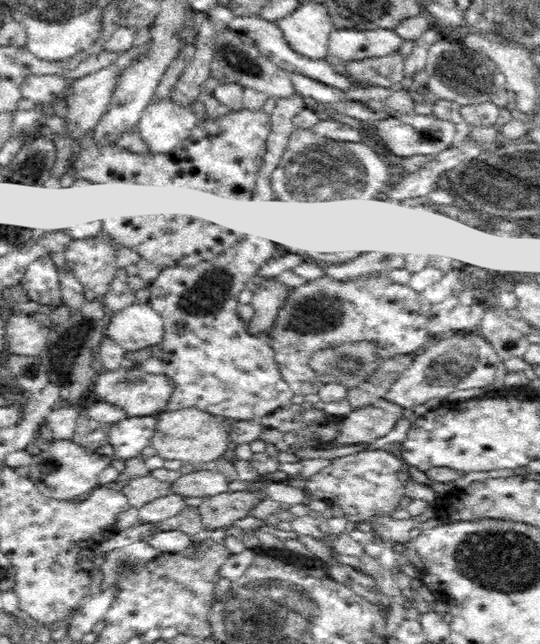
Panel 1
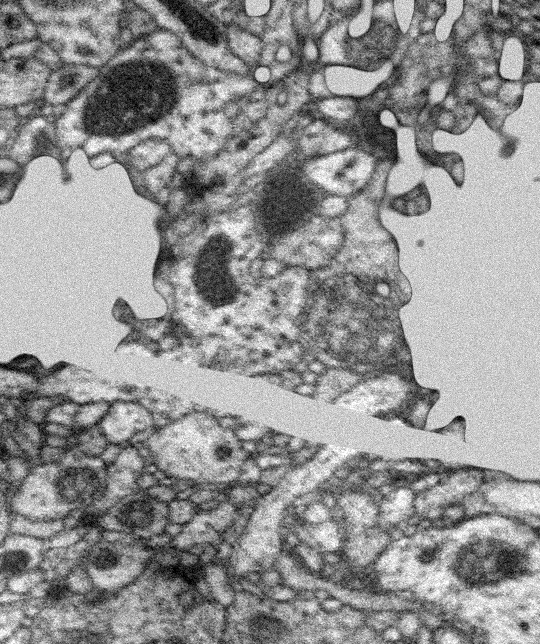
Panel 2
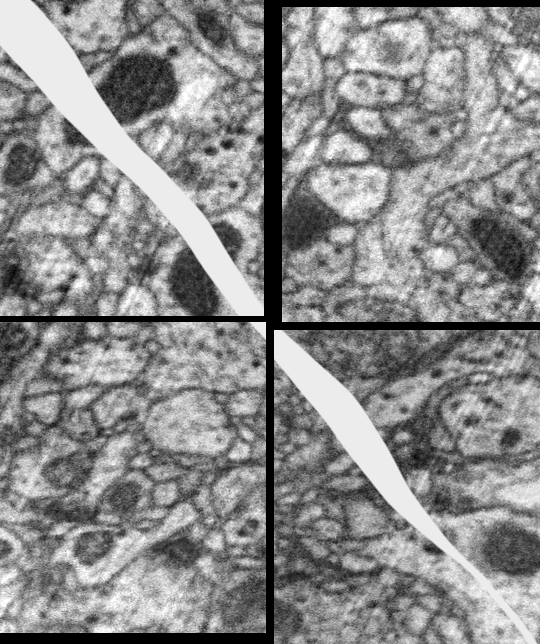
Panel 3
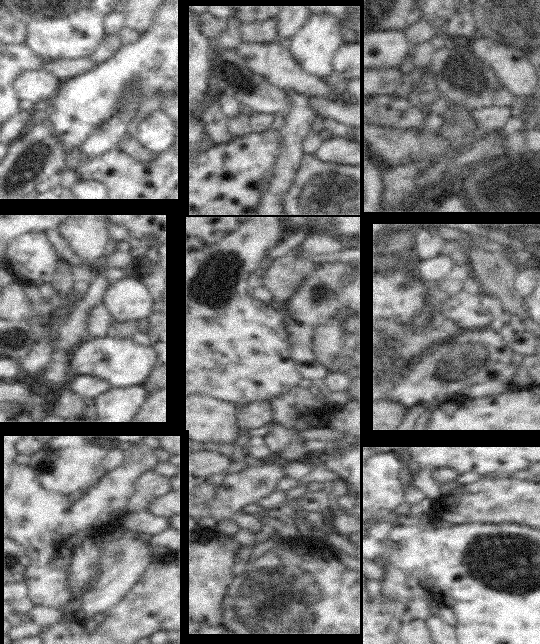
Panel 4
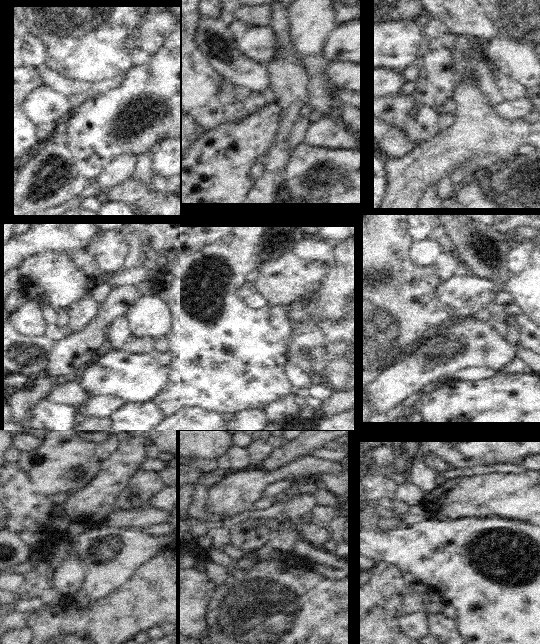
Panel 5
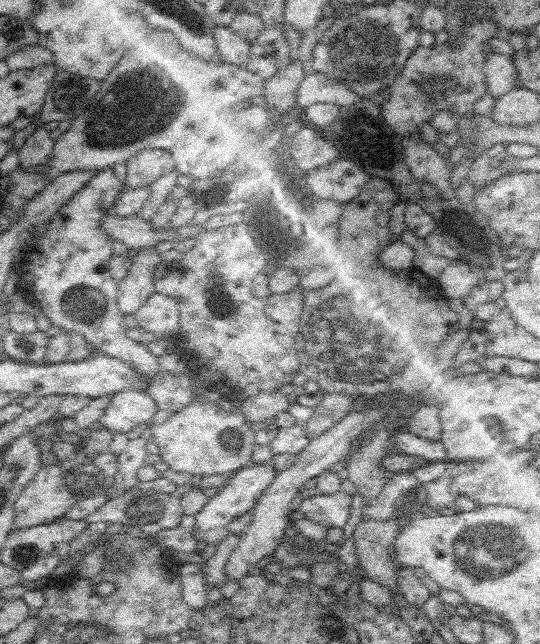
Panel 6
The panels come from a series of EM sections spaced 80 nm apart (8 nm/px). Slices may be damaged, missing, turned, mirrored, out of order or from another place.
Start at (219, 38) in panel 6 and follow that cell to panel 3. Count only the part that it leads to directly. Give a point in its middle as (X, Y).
(254, 40)

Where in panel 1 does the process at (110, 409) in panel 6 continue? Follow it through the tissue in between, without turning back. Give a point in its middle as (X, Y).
(129, 438)

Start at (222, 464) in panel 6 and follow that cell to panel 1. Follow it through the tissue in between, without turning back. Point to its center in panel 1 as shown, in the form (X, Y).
(186, 434)

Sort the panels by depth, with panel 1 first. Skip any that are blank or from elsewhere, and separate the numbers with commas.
1, 4, 5, 3, 2, 6

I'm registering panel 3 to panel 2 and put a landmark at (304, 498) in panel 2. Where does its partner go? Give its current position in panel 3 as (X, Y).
(301, 491)

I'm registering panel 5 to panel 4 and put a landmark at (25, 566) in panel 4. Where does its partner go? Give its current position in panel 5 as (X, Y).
(17, 559)

